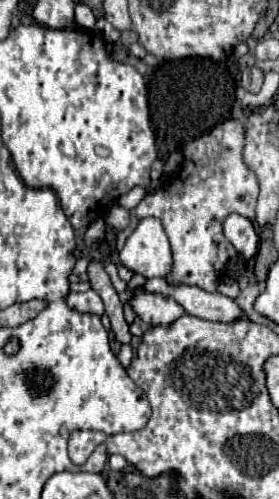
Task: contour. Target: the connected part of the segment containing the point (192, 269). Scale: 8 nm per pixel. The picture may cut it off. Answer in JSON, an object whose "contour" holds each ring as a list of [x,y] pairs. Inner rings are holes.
{"contour":[[[226,120],[218,124],[210,134],[196,138],[184,148],[184,166],[180,172],[182,182],[174,182],[166,190],[150,192],[138,206],[130,210],[132,222],[126,230],[118,232],[116,248],[122,250],[126,238],[136,228],[136,220],[154,216],[162,222],[174,254],[174,268],[168,282],[172,284],[194,284],[208,292],[216,290],[216,282],[228,262],[236,256],[232,244],[222,234],[222,222],[232,212],[252,216],[258,200],[256,174],[242,162],[244,128],[240,120]]]}

